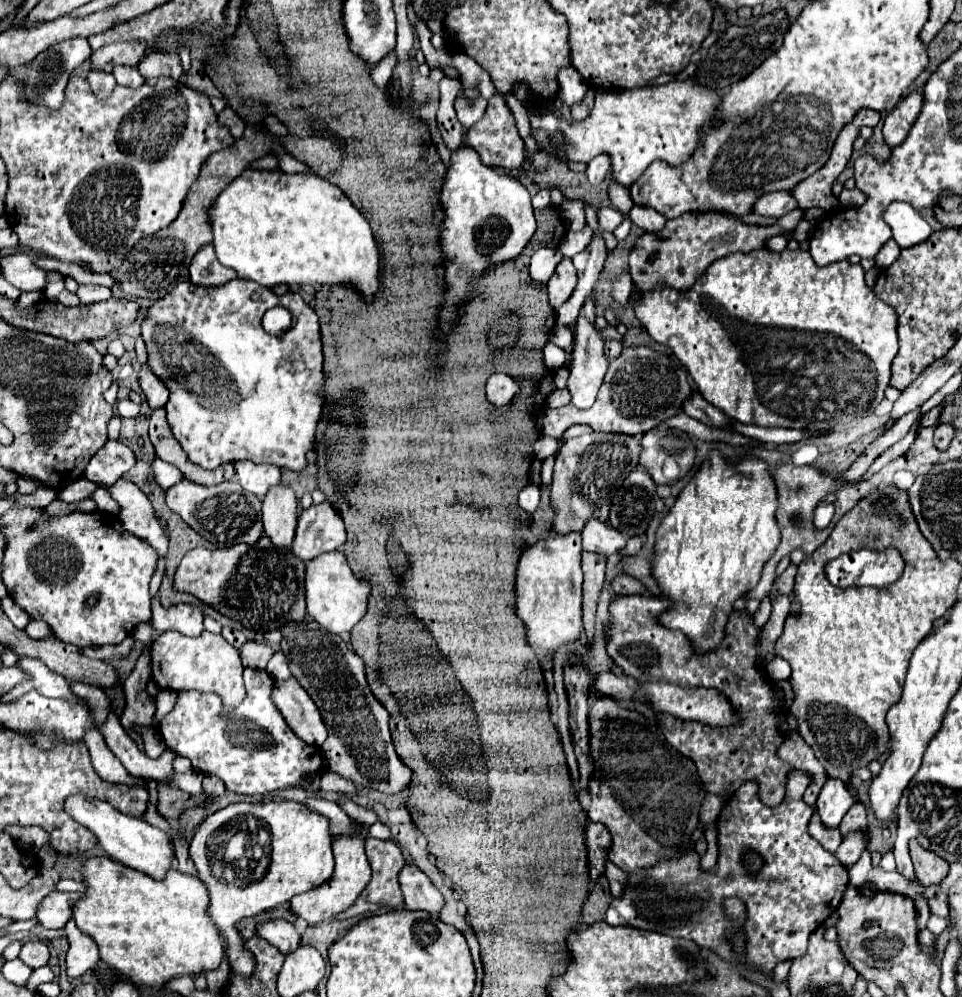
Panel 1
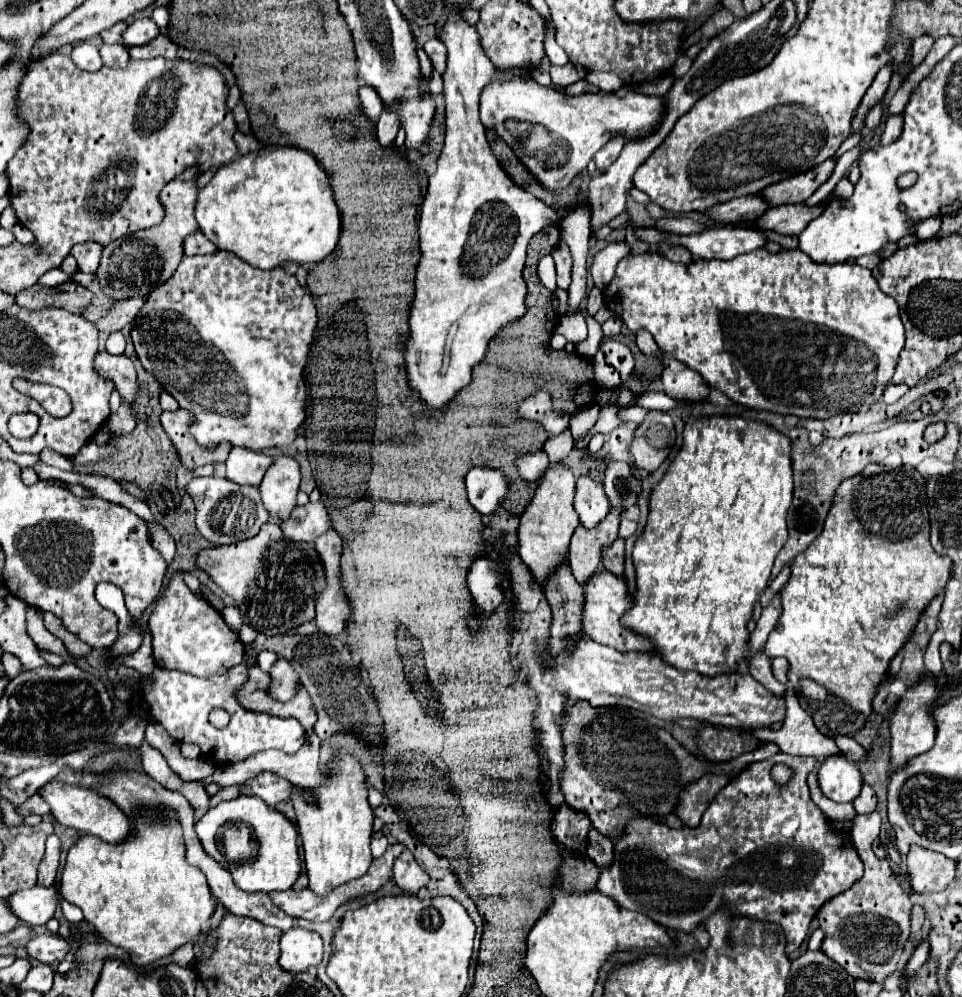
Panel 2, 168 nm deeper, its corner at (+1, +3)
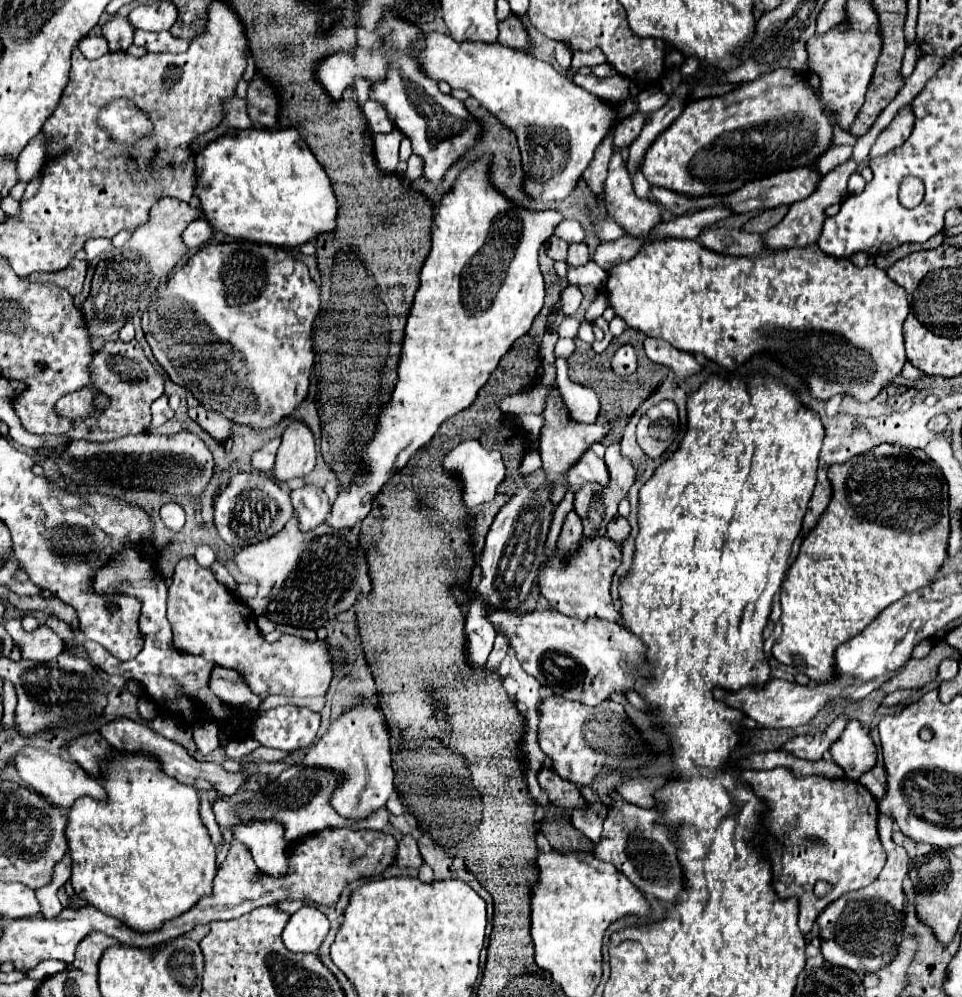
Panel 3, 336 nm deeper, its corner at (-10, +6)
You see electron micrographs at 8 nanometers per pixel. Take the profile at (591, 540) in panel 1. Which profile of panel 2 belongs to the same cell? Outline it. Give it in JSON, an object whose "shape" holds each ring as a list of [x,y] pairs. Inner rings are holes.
{"shape":[[[590,473],[580,475],[576,481],[574,509],[580,515],[580,521],[584,523],[584,527],[588,529],[596,527],[610,509],[610,501],[604,493],[604,485],[596,481]]]}

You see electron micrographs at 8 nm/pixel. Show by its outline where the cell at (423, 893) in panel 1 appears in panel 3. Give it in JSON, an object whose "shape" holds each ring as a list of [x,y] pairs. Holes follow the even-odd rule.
{"shape":[[[403,836],[403,840],[399,842],[397,866],[403,866],[403,868],[421,868],[423,866],[423,856],[421,856],[413,836]]]}

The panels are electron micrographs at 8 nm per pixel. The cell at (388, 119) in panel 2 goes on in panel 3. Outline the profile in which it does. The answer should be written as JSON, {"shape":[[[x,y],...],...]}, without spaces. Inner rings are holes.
{"shape":[[[393,128],[387,134],[375,134],[375,158],[383,172],[397,172],[399,162],[399,144],[405,136]]]}

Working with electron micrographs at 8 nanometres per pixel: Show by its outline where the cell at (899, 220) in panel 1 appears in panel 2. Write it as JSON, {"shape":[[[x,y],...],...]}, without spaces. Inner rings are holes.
{"shape":[[[930,217],[924,223],[920,223],[920,227],[916,227],[916,235],[920,239],[932,239],[932,237],[936,237],[936,233],[940,229],[940,223],[942,223],[940,217]]]}

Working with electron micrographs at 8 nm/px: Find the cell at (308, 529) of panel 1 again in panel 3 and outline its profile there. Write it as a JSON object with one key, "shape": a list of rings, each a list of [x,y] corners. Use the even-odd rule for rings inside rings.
{"shape":[[[311,484],[299,490],[291,490],[291,502],[299,518],[301,532],[311,532],[319,524],[323,524],[331,510],[331,504],[325,492],[319,486],[311,486]]]}

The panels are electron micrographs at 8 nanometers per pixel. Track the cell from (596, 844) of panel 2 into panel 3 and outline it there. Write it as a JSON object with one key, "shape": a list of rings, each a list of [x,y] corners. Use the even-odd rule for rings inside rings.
{"shape":[[[589,804],[585,810],[579,810],[579,808],[571,810],[573,826],[577,830],[581,830],[593,844],[599,842],[605,816],[607,816],[607,808],[601,804]]]}

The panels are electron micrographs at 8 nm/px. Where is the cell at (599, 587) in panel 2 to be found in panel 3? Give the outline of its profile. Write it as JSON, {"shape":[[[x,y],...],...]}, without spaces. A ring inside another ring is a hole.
{"shape":[[[607,536],[591,540],[583,538],[581,548],[567,562],[563,562],[557,554],[545,562],[545,566],[539,572],[539,588],[541,594],[549,600],[551,608],[567,616],[575,616],[579,620],[601,618],[621,622],[621,614],[619,610],[615,610],[611,598],[611,582],[619,566],[621,566],[621,548],[613,540],[609,540]]]}

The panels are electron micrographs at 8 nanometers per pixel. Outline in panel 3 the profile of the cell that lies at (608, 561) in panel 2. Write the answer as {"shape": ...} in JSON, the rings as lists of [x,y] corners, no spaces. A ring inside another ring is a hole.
{"shape":[[[617,516],[615,520],[611,520],[611,522],[609,522],[607,536],[609,536],[611,540],[615,540],[615,544],[623,546],[623,542],[627,540],[627,536],[629,536],[629,534],[631,534],[631,526],[629,526],[629,522],[627,522],[625,518]]]}

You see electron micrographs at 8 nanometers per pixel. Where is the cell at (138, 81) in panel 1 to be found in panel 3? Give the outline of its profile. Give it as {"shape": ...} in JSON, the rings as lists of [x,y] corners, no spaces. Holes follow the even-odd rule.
{"shape":[[[119,14],[103,26],[103,36],[109,42],[111,52],[125,52],[133,44],[133,32],[135,28],[129,24],[129,20]]]}

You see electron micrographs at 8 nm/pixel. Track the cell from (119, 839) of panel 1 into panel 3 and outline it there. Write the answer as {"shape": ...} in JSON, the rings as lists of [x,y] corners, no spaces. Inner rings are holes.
{"shape":[[[27,746],[25,748],[25,756],[17,756],[15,758],[15,768],[19,772],[19,776],[33,786],[39,794],[43,794],[47,800],[51,800],[51,804],[55,804],[61,810],[69,810],[71,804],[75,804],[77,798],[81,796],[91,796],[99,802],[107,800],[107,792],[101,786],[101,782],[97,782],[93,776],[89,776],[87,772],[83,772],[83,768],[79,768],[79,764],[65,760],[61,756],[55,756],[43,748],[35,748],[35,746]]]}

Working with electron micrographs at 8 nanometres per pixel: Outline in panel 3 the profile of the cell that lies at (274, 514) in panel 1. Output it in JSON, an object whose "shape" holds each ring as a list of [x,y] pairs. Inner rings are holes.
{"shape":[[[293,422],[281,440],[273,478],[277,484],[287,484],[293,478],[307,476],[315,466],[315,440],[303,422]]]}

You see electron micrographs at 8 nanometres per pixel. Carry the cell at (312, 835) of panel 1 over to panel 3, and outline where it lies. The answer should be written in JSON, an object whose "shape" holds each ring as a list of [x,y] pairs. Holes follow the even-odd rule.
{"shape":[[[253,820],[251,824],[237,824],[233,840],[245,844],[255,860],[255,866],[269,876],[285,876],[287,860],[291,858],[289,842],[285,840],[283,824],[271,820]]]}

